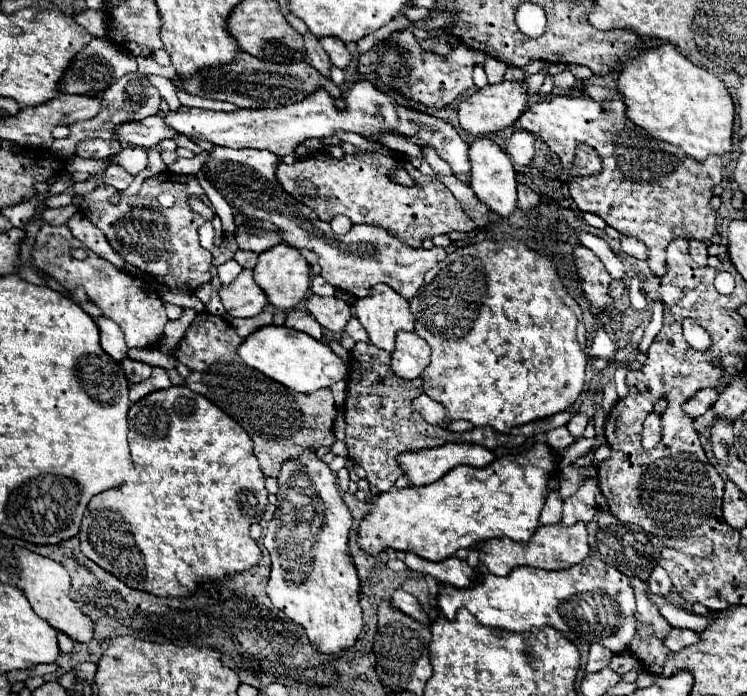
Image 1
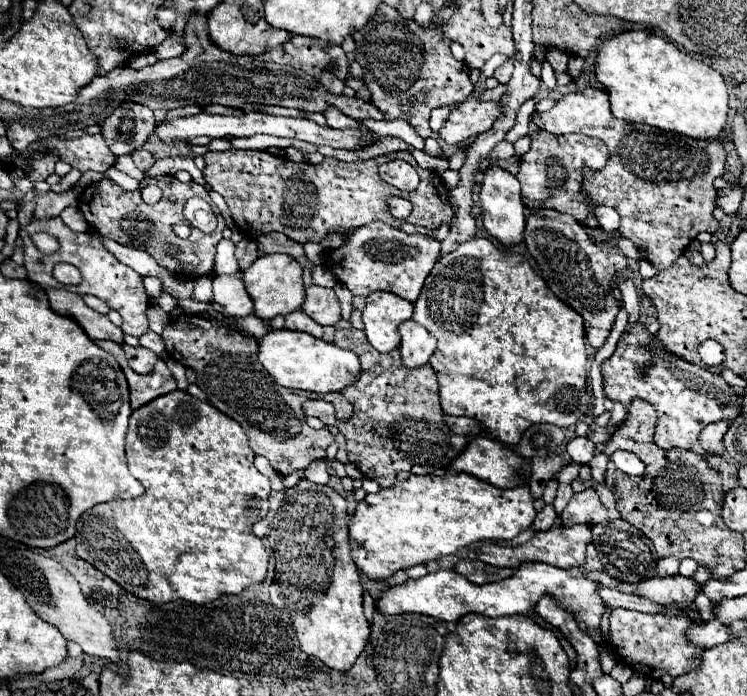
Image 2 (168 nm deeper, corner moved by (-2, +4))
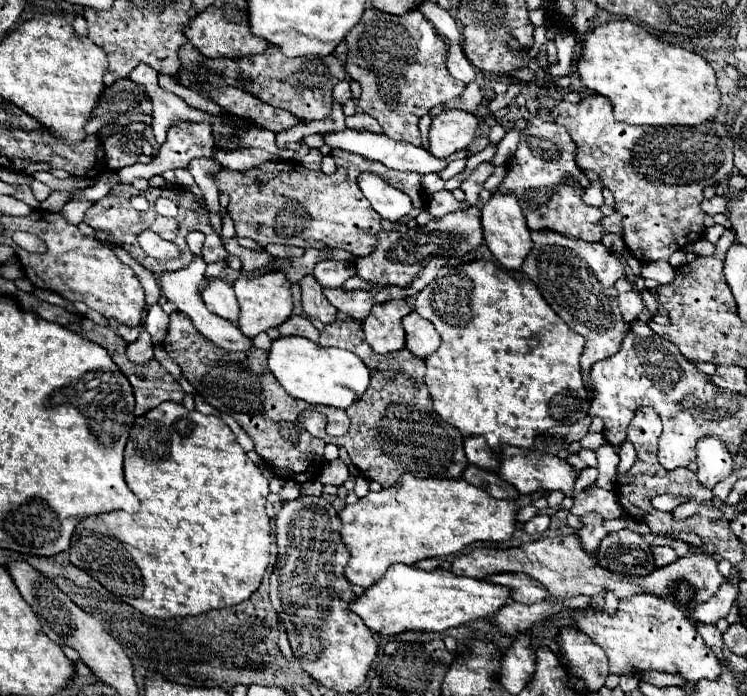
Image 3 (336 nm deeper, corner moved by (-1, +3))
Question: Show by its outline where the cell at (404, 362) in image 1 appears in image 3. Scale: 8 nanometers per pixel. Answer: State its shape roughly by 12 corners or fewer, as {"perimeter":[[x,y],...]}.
{"perimeter":[[412,311],[402,319],[406,349],[426,359],[440,335],[428,319]]}

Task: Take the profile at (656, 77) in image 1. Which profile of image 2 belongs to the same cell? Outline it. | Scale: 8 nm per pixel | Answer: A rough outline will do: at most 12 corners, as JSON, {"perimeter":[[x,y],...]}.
{"perimeter":[[645,30],[605,38],[611,112],[691,138],[727,122],[723,76]]}

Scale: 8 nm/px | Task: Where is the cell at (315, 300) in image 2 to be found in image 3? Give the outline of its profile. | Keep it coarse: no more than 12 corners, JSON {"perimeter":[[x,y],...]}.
{"perimeter":[[312,275],[300,281],[302,309],[324,325],[338,319]]}

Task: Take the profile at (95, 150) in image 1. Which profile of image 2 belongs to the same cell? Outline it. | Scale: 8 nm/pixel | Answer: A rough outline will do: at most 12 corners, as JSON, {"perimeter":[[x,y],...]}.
{"perimeter":[[101,134],[73,140],[53,136],[47,152],[81,172],[115,164]]}

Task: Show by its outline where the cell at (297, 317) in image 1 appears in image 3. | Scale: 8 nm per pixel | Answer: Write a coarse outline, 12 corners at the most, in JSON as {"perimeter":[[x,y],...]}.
{"perimeter":[[292,315],[278,327],[282,335],[318,341],[320,331],[304,315]]}

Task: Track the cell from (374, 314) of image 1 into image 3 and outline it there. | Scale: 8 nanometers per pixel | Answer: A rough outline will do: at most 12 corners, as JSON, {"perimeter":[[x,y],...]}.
{"perimeter":[[406,299],[372,307],[362,329],[374,353],[404,349]]}

